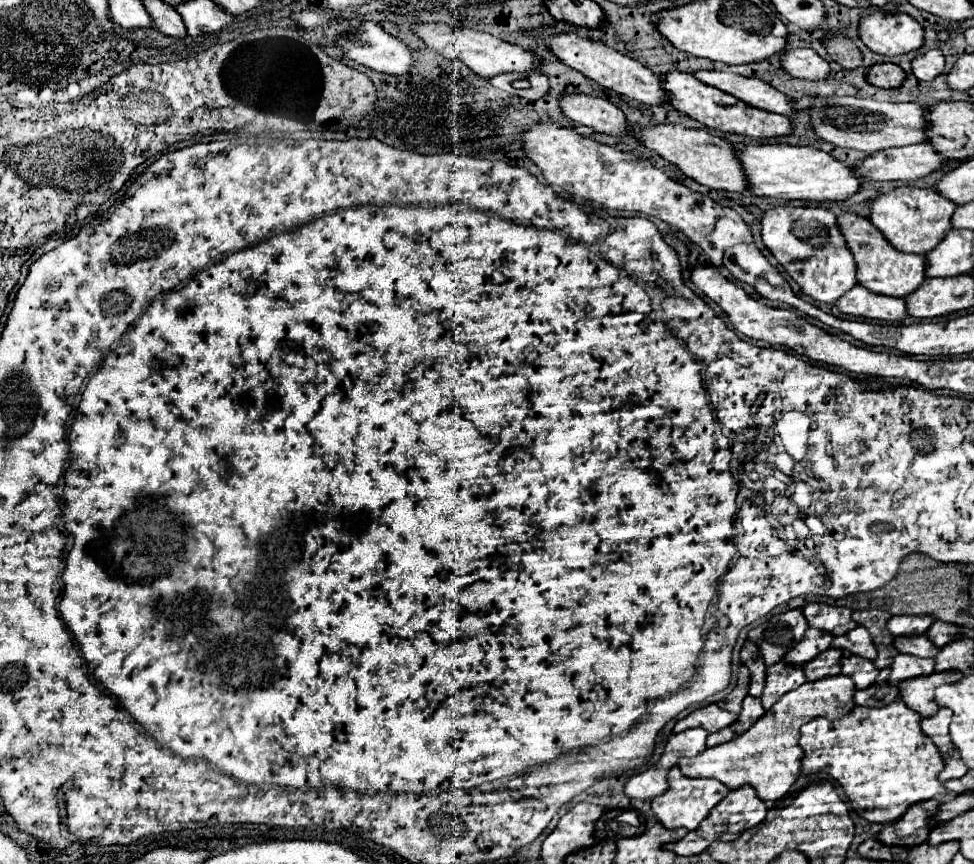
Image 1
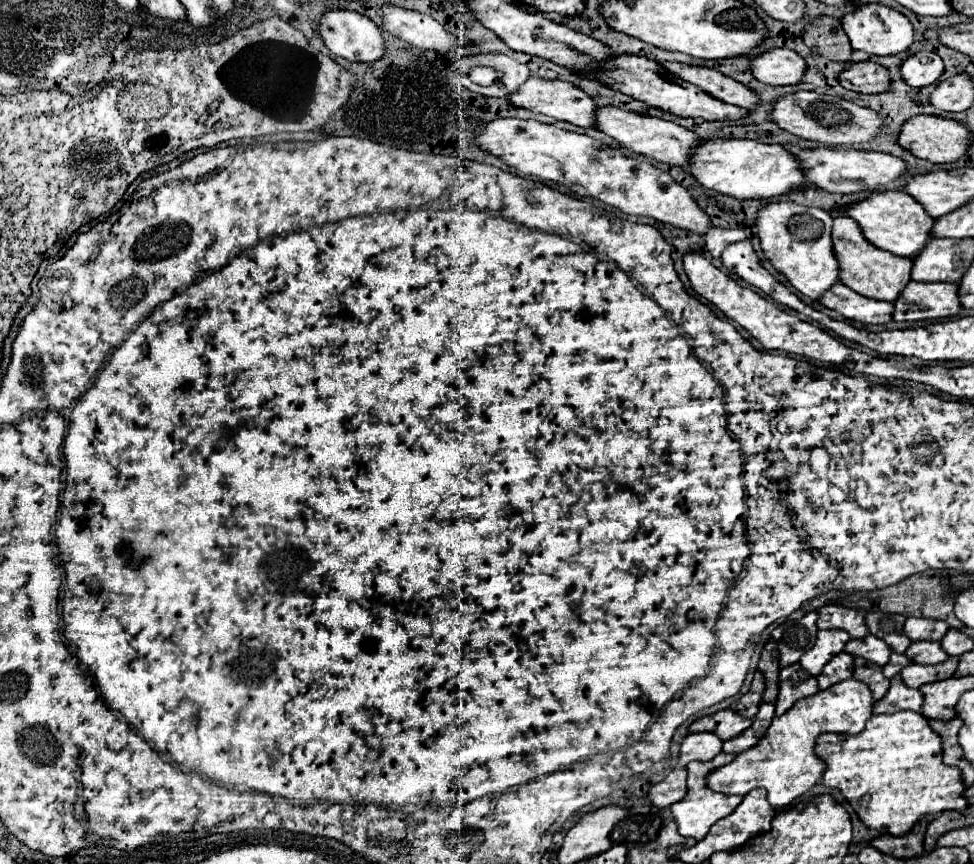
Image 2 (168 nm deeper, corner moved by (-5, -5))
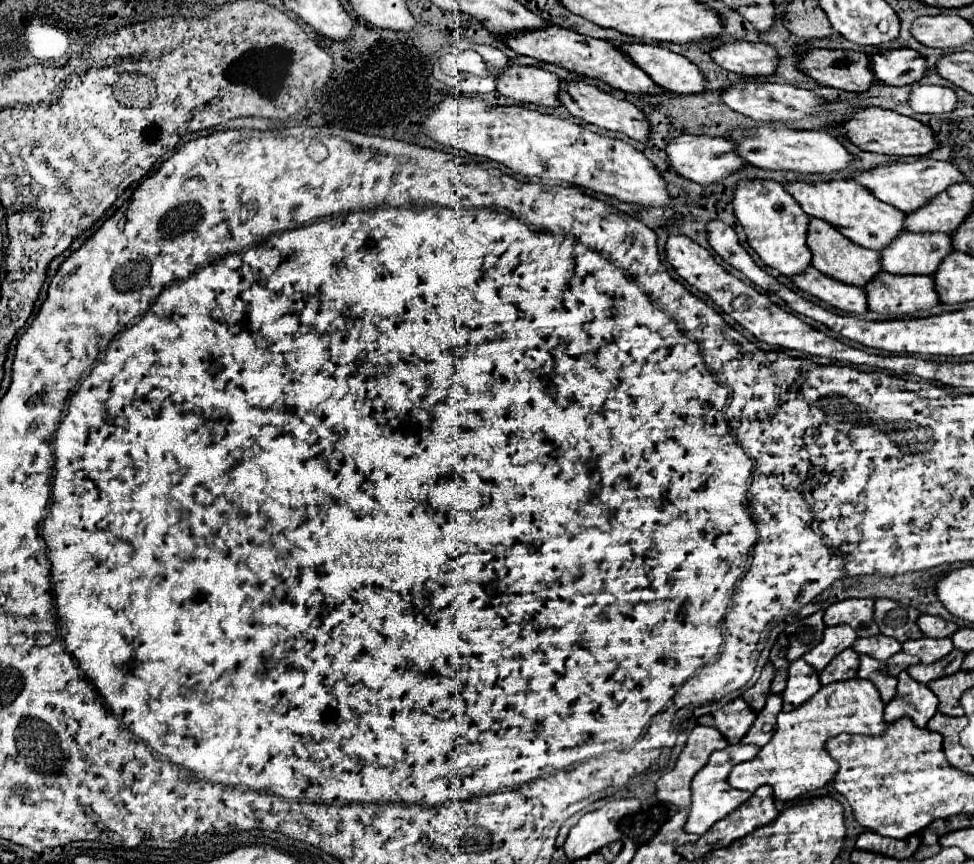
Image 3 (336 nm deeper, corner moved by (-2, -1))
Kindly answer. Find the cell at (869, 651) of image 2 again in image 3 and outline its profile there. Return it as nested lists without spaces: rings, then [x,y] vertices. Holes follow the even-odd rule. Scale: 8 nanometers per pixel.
[[[874,636],[874,638],[858,638],[852,644],[852,650],[858,654],[868,654],[876,660],[888,660],[896,652],[902,650],[902,644],[898,640],[892,640],[890,636]]]

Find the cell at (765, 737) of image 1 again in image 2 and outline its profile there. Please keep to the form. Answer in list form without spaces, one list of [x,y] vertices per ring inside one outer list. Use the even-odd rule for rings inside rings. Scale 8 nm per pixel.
[[[845,680],[845,682],[837,682],[833,686],[829,686],[827,690],[819,690],[815,696],[809,696],[805,700],[799,700],[797,704],[793,704],[793,708],[789,708],[789,712],[785,712],[783,716],[775,716],[771,726],[767,728],[765,736],[749,750],[737,754],[733,758],[733,762],[715,768],[713,772],[707,774],[707,786],[715,792],[721,794],[739,794],[745,796],[749,790],[753,788],[765,788],[767,790],[767,800],[775,810],[781,810],[785,806],[789,806],[797,796],[805,794],[813,784],[817,784],[821,780],[821,772],[825,770],[825,762],[821,758],[815,756],[813,746],[819,734],[823,732],[845,732],[845,734],[857,734],[861,732],[861,728],[865,726],[865,720],[869,720],[869,716],[873,714],[873,696],[871,690],[865,682],[859,680]]]

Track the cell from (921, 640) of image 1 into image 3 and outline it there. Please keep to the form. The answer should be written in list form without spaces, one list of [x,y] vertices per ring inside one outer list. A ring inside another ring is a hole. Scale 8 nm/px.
[[[918,638],[918,640],[908,640],[902,644],[904,652],[906,654],[914,654],[922,660],[922,664],[932,664],[932,662],[938,662],[940,658],[944,658],[946,654],[950,654],[950,650],[954,648],[952,640],[950,638],[940,638],[940,640],[934,640],[934,638]]]

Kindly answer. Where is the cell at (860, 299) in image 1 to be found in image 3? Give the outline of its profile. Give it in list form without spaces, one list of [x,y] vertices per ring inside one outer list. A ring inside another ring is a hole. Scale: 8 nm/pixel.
[[[808,266],[802,272],[794,274],[792,282],[800,290],[820,298],[822,302],[826,302],[826,304],[830,304],[830,306],[834,306],[838,310],[852,312],[852,314],[864,314],[868,310],[866,294],[864,294],[862,288],[842,284],[842,282],[818,272],[812,266]]]

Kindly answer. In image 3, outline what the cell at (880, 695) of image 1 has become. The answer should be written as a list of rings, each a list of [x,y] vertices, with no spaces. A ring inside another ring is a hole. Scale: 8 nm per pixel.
[[[902,672],[902,676],[898,676],[896,698],[886,704],[884,716],[888,724],[908,716],[918,728],[926,728],[926,722],[936,714],[936,710],[938,710],[936,694],[926,684],[912,680],[908,672]]]

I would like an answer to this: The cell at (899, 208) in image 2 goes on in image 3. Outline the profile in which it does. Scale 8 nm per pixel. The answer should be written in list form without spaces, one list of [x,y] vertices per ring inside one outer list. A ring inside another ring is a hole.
[[[824,180],[824,182],[788,182],[786,192],[802,206],[802,210],[812,216],[826,220],[838,228],[848,240],[870,250],[882,250],[890,240],[894,240],[904,226],[906,214],[890,204],[882,204],[876,196],[870,196],[866,188],[852,180]]]

